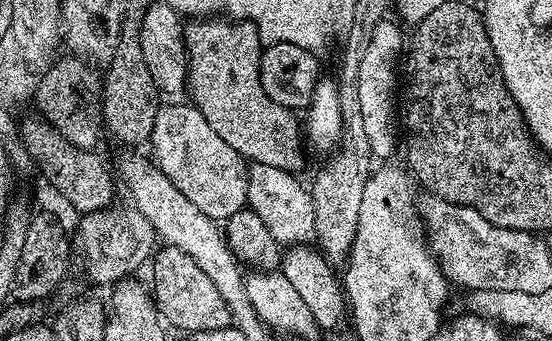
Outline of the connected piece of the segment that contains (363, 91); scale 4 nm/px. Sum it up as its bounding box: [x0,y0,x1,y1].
[357,19,405,159]

